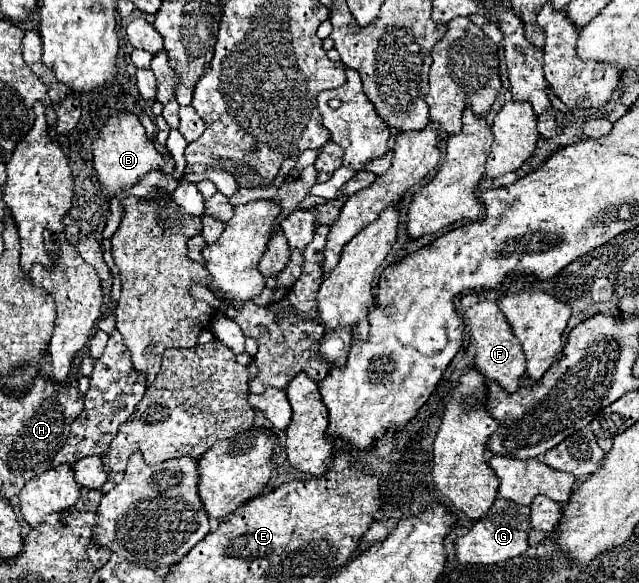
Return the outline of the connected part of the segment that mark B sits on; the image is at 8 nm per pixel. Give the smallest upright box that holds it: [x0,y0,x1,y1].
[92,113,174,197]

